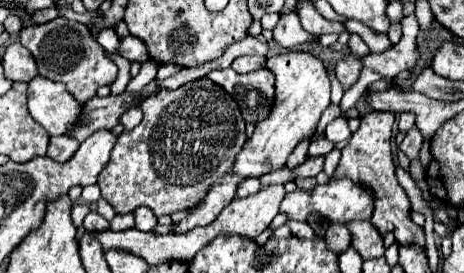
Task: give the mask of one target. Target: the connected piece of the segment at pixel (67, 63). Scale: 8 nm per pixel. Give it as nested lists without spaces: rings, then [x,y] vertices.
[[[59,17],[45,25],[21,29],[19,37],[21,37],[21,45],[29,49],[33,59],[37,61],[39,75],[65,83],[69,93],[79,103],[85,103],[87,99],[91,99],[101,85],[111,85],[117,79],[115,63],[111,63],[105,57],[103,47],[91,37],[89,27],[83,23]]]

